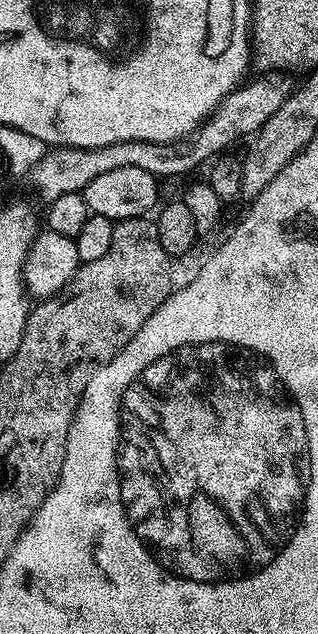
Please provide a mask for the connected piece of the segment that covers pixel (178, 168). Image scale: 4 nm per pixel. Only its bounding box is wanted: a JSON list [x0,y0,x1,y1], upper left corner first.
[30,75,290,203]

